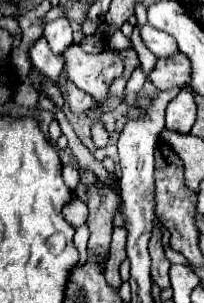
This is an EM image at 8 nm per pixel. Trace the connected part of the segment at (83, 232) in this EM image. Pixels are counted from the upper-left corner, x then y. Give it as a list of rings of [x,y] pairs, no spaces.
[[[86,224],[80,226],[73,237],[74,245],[78,249],[80,260],[78,262],[79,265],[83,265],[87,259],[87,243],[89,239],[90,233]]]

